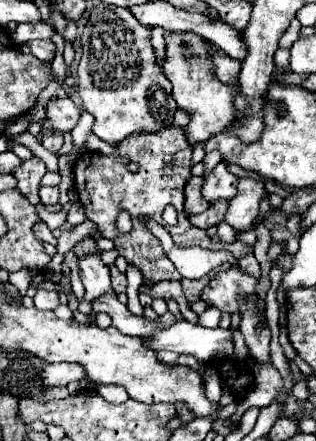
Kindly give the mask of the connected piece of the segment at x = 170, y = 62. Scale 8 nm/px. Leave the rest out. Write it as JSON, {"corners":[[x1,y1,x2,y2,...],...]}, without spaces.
{"corners":[[164,32,166,42,166,56,162,64,164,76,172,82,172,98,176,100,178,108,190,114,190,122,184,126,184,134,190,146,198,142,206,142,210,136,224,132,232,118,236,118,234,96,236,86,224,84,214,74,212,64,212,44,206,42,202,36,192,32]]}

